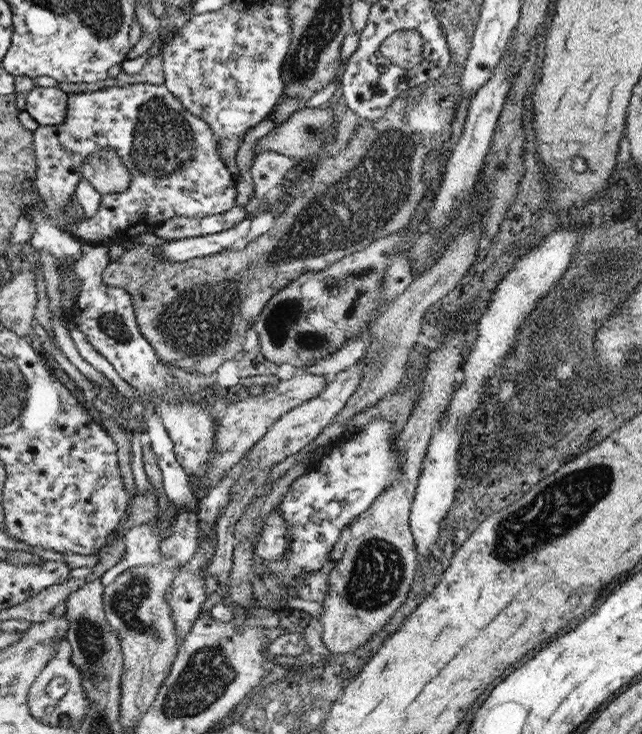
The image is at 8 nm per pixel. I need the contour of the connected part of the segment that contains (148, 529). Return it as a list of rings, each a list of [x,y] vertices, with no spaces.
[[[146,522],[131,528],[125,533],[125,551],[121,561],[106,571],[100,581],[102,585],[110,585],[116,577],[130,567],[151,565],[160,561],[160,536],[156,536],[156,524]]]

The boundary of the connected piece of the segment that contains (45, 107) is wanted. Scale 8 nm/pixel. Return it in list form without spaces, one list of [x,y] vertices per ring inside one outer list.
[[[38,87],[24,98],[25,111],[38,122],[39,126],[58,125],[68,116],[69,95],[59,87]]]

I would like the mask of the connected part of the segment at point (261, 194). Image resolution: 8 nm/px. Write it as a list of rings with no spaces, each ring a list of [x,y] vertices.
[[[265,151],[254,159],[250,176],[254,182],[254,195],[246,206],[248,213],[254,213],[275,192],[286,172],[294,168],[297,158],[290,158],[276,152]]]

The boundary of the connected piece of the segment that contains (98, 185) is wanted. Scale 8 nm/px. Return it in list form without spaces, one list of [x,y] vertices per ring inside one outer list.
[[[109,148],[97,150],[83,161],[82,177],[88,179],[101,195],[124,192],[132,180],[124,161]]]

